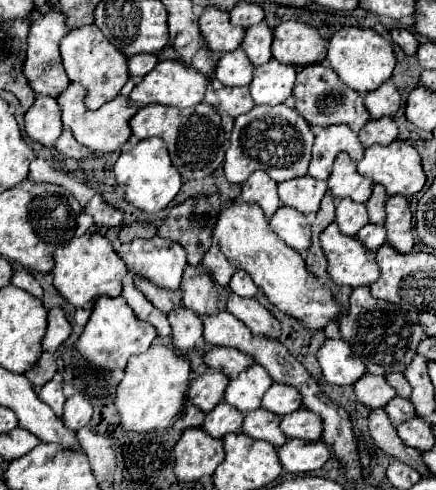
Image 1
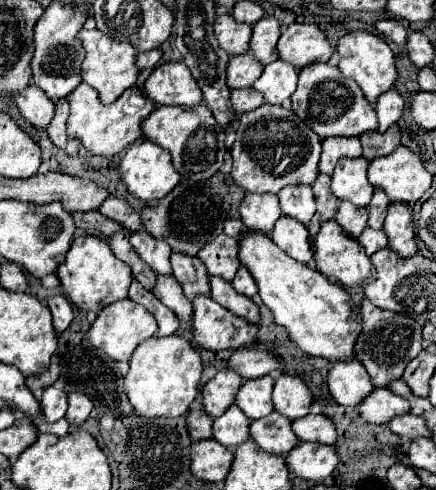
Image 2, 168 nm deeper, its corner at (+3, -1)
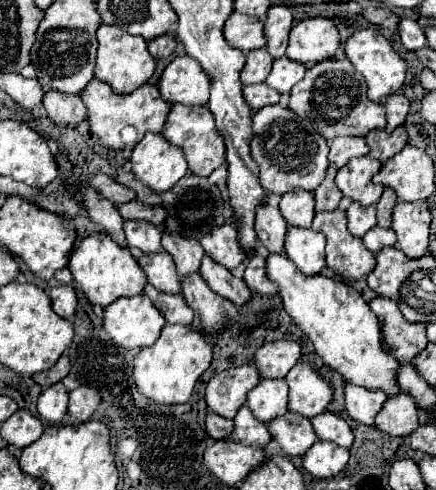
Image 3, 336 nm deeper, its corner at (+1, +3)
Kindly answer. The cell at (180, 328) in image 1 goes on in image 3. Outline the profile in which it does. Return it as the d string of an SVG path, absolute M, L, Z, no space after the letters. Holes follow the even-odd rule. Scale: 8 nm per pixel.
M161 250L161 252L143 252L139 254L139 266L145 270L149 284L153 284L157 290L167 294L179 294L181 292L181 280L175 270L173 258Z

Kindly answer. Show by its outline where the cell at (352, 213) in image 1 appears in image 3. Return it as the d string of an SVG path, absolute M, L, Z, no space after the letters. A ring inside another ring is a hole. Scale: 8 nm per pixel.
M353 202L347 210L347 220L349 220L349 232L353 236L363 238L377 224L377 214L373 206L361 206Z

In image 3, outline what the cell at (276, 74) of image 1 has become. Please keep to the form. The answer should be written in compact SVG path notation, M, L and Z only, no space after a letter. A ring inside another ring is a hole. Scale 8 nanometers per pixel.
M283 56L273 62L273 70L265 82L267 86L279 90L281 94L287 94L305 76L305 70L307 68L303 64L297 64L295 60L289 60L287 56Z

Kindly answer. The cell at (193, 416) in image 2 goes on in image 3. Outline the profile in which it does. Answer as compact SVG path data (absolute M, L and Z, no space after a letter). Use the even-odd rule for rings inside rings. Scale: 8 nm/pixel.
M209 412L207 414L207 432L213 440L225 440L233 432L233 420L227 420L227 418L221 418L221 416Z

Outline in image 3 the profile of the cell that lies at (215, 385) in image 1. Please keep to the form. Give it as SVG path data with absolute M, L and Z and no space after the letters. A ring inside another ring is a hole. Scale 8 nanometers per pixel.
M255 364L225 370L209 380L205 388L205 402L211 412L223 418L233 418L237 410L245 404L247 392L259 382L261 374Z

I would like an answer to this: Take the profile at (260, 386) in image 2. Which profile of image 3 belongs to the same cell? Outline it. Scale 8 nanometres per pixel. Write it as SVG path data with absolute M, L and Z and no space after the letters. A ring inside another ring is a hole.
M261 380L247 394L249 410L265 424L273 418L289 412L287 408L287 382L285 380Z

